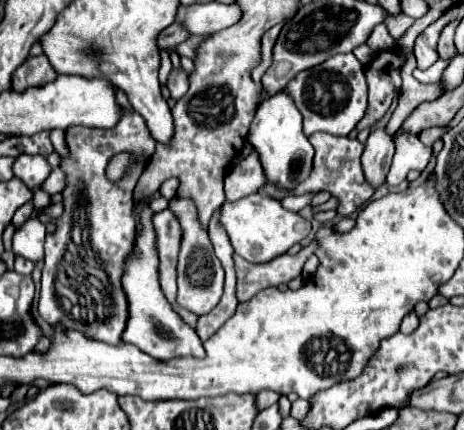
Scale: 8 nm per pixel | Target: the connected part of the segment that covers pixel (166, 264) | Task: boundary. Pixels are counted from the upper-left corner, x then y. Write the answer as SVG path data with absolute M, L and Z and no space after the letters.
M164 209L152 217L152 225L156 229L156 249L160 259L160 287L164 289L164 297L172 305L172 309L182 317L184 323L188 323L192 329L196 329L198 317L190 313L188 309L180 307L176 303L176 257L180 251L180 225L172 211Z

